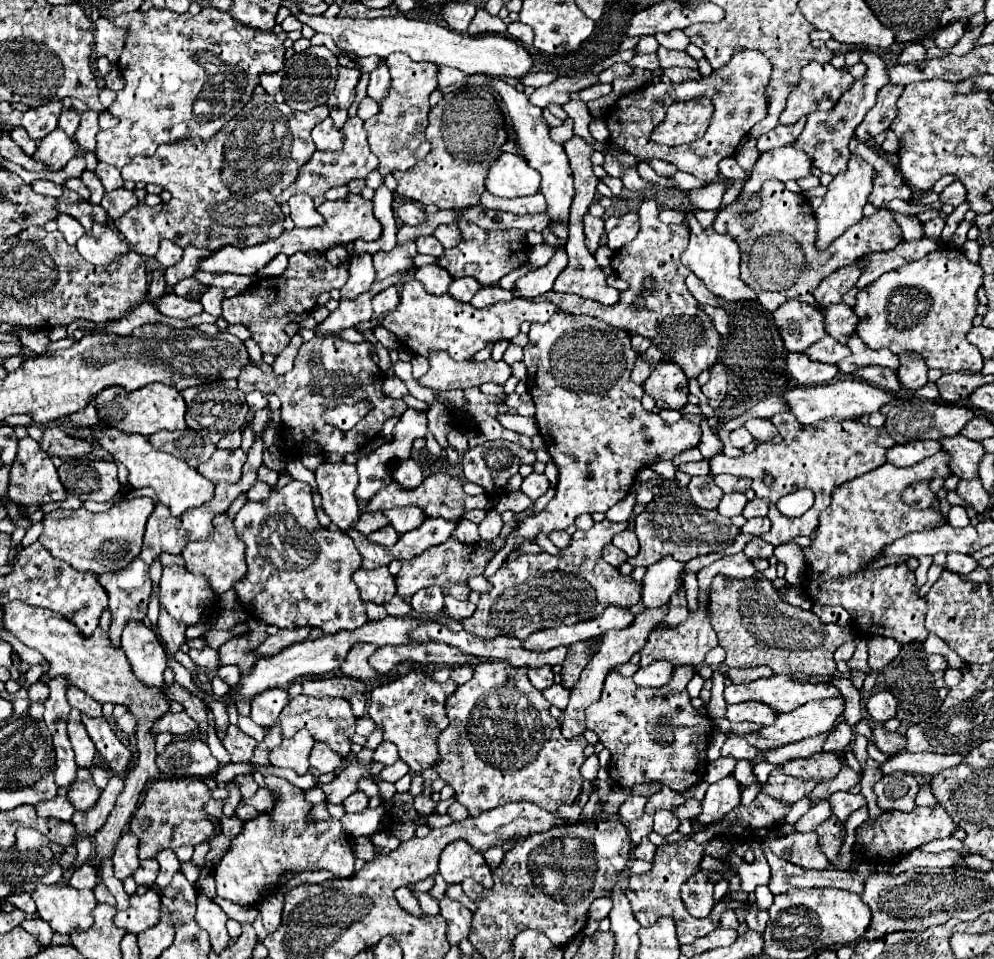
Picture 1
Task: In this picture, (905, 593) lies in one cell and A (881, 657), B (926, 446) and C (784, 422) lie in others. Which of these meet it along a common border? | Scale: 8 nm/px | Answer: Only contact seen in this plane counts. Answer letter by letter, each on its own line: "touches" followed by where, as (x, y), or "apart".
A: touches (886, 636)
B: touches (912, 465)
C: touches (838, 487)

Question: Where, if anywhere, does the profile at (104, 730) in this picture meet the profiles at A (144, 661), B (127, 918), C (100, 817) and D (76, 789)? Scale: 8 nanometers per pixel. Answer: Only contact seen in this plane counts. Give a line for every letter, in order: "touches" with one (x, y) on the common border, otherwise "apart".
A: apart
B: apart
C: touches (124, 767)
D: apart

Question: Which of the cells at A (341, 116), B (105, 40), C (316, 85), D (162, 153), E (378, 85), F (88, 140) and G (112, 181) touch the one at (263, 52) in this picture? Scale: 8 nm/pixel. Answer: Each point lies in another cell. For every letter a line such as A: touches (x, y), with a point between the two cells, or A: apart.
A: apart
B: touches (118, 26)
C: touches (270, 73)
D: touches (187, 137)
E: apart
F: touches (95, 140)
G: touches (109, 164)

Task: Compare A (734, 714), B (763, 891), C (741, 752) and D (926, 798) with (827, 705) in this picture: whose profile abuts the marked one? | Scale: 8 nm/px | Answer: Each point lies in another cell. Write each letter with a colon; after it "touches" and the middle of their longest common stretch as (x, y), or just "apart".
A: touches (774, 721)
B: apart
C: touches (752, 744)
D: apart

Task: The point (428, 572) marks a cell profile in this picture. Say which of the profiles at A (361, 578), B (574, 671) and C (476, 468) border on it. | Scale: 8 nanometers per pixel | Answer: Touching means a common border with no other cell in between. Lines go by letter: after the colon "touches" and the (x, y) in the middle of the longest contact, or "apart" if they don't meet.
A: touches (395, 586)
B: apart
C: apart

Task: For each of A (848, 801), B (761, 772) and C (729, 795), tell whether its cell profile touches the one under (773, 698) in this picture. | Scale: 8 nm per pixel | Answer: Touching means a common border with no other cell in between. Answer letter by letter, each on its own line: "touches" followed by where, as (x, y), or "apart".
A: apart
B: apart
C: apart

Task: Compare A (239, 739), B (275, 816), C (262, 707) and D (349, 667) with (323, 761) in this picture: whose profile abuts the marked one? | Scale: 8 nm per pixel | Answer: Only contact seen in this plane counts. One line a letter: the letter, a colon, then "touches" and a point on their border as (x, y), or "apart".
A: apart
B: apart
C: apart
D: apart

